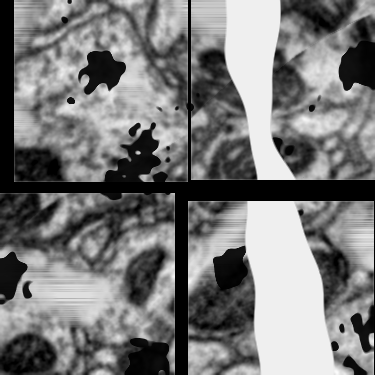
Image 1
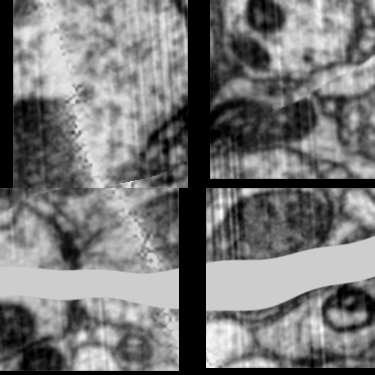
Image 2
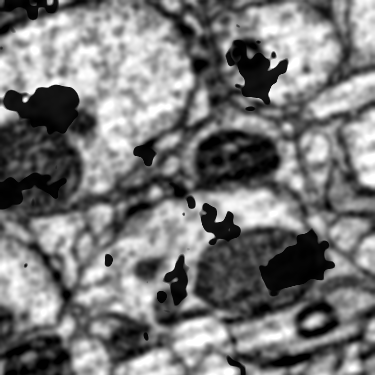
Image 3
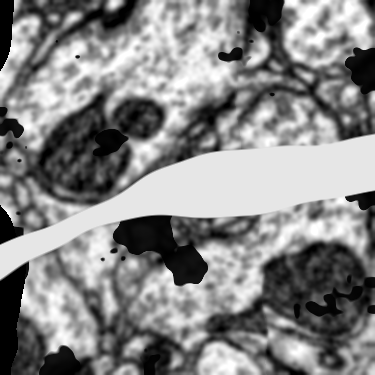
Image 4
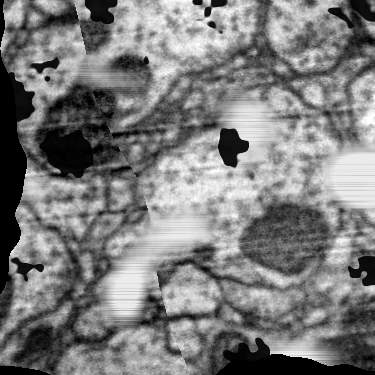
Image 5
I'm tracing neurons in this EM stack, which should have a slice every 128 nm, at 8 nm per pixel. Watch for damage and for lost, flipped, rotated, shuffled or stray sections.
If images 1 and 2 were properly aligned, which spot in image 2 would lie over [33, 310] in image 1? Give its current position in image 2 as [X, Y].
[28, 257]

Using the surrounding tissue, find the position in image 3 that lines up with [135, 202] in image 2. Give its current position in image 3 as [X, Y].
[136, 237]

